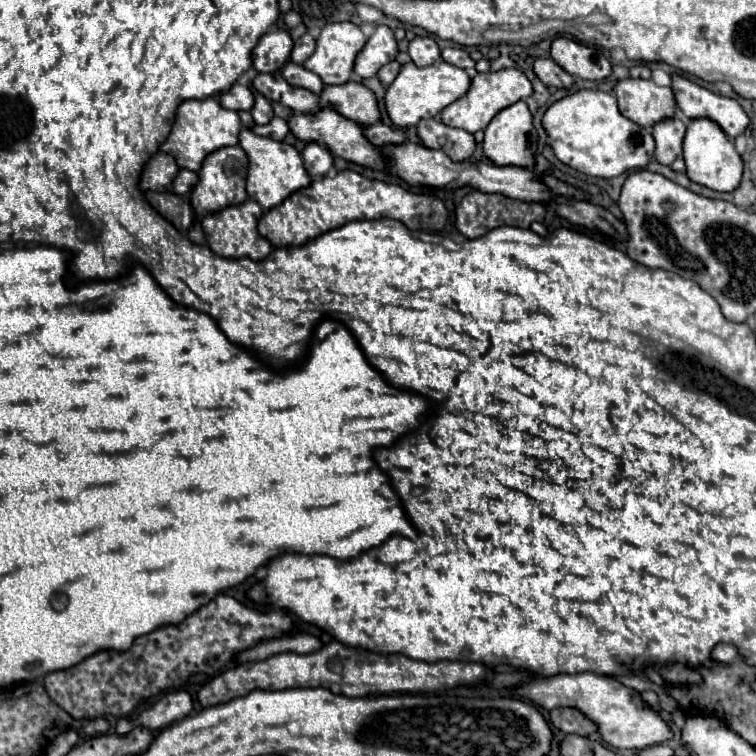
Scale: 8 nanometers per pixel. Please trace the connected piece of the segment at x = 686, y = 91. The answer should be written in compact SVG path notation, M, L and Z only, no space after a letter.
M673 76L671 86L673 86L679 108L687 118L691 120L709 118L731 140L745 134L745 130L749 128L749 118L737 100L713 94L681 76Z

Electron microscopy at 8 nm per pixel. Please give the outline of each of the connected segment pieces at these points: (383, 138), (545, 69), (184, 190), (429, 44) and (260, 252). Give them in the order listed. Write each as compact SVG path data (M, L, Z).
M381 122L373 124L373 126L363 126L363 130L365 130L365 136L371 140L371 144L377 148L383 148L389 144L407 144L409 142L405 132L395 130L391 126L385 126Z
M537 60L535 62L535 72L539 76L539 80L545 86L553 86L553 88L571 88L575 84L573 76L567 74L561 66L557 66L553 60Z
M179 170L179 176L173 182L173 192L179 196L185 196L193 190L193 186L199 182L199 174L191 170Z
M417 36L409 44L409 56L411 56L413 64L417 64L417 66L431 66L433 62L437 62L441 58L441 52L433 38Z
M247 200L239 206L229 206L217 214L203 218L203 230L207 236L209 248L223 258L251 258L251 260L265 260L271 254L271 244L259 236L257 222L263 216L263 208L255 200Z

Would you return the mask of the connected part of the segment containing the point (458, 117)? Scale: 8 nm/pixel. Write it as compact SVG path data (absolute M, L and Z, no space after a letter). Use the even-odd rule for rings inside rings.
M509 68L509 70L499 70L499 72L485 72L485 74L477 74L471 82L471 88L465 96L461 96L459 100L455 100L453 104L449 104L443 112L441 112L441 120L447 126L453 128L461 128L467 130L469 134L475 134L479 130L485 130L487 124L491 122L491 118L495 114L499 114L501 110L505 110L507 106L525 100L527 96L533 94L533 84L527 80L527 76L523 72L519 72L517 68Z

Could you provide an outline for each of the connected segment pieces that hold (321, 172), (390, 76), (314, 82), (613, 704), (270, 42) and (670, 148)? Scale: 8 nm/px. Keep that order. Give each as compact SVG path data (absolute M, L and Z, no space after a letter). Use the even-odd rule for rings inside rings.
M315 142L307 144L305 150L301 152L301 156L303 156L305 170L307 170L311 176L315 176L315 178L325 176L325 174L329 172L329 168L333 166L333 156L331 156L331 152L329 152L325 146L315 144Z
M393 60L391 64L385 64L385 66L379 70L377 78L381 80L381 84L383 84L383 86L389 86L389 84L395 80L395 76L399 74L399 68L401 68L401 66Z
M293 62L283 68L283 78L295 88L307 88L307 90L311 90L315 94L321 94L321 90L323 90L323 82L321 82L321 78L317 74L309 72L303 66L293 64Z
M593 672L555 674L551 678L537 678L519 688L513 688L511 694L527 698L545 710L577 708L585 714L585 718L589 718L597 726L597 732L611 748L641 750L673 738L673 732L669 730L667 722L663 722L661 716L641 700L639 692L623 686L621 682L609 676L599 676Z
M273 30L261 36L259 44L253 48L251 60L257 72L277 72L285 66L293 48L293 40L287 30Z
M679 118L665 120L653 126L653 138L657 142L655 160L659 164L671 166L677 156L681 156L681 144L685 138L685 124Z

